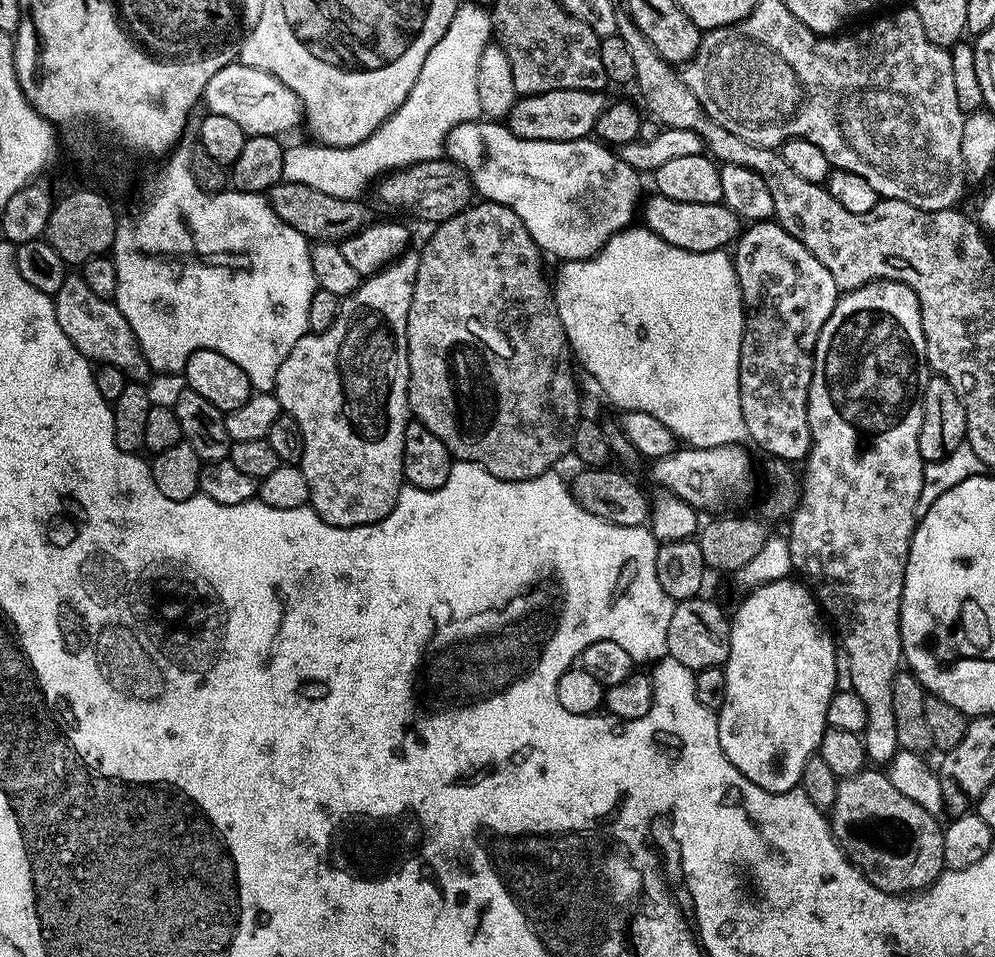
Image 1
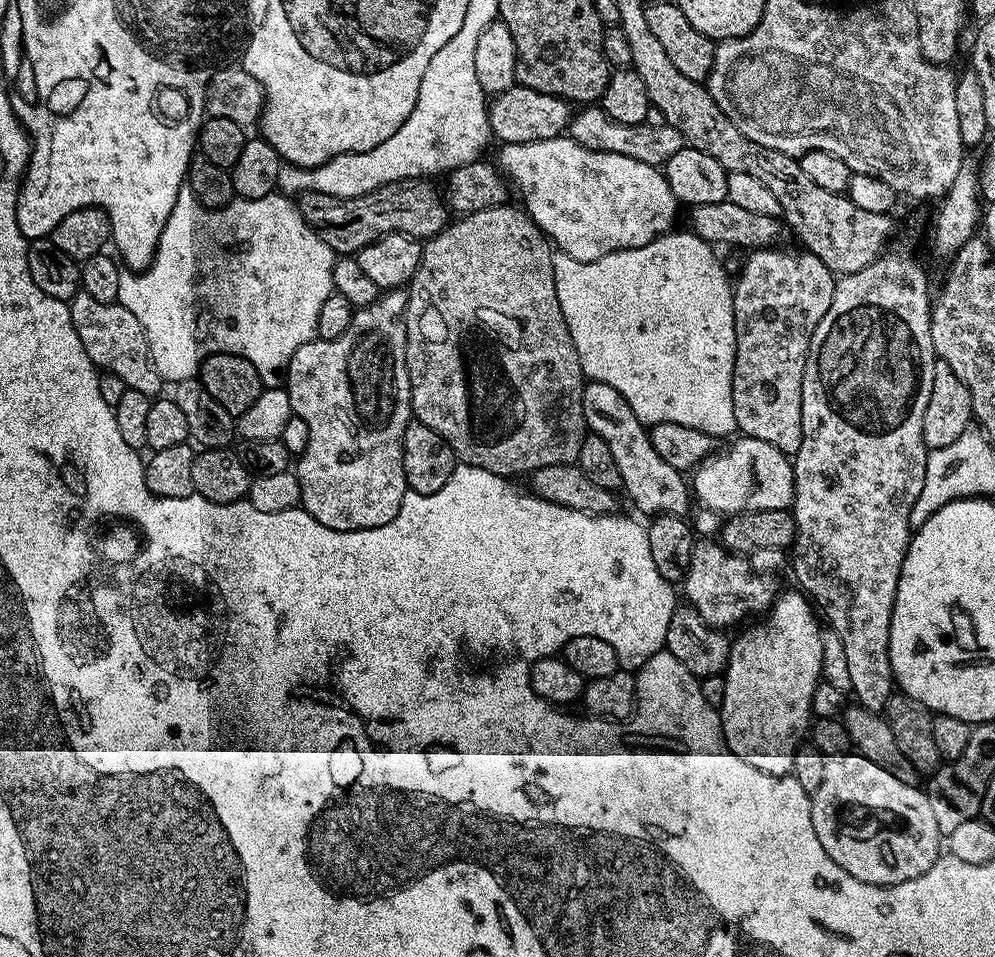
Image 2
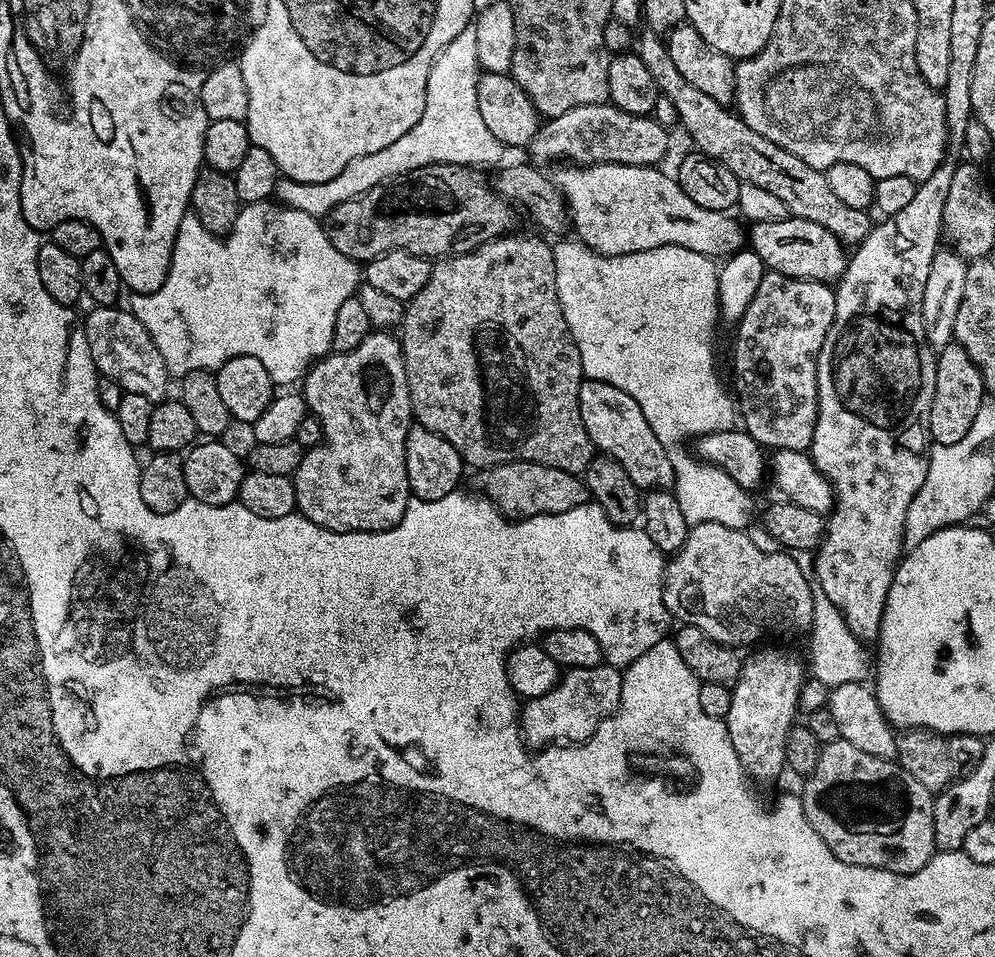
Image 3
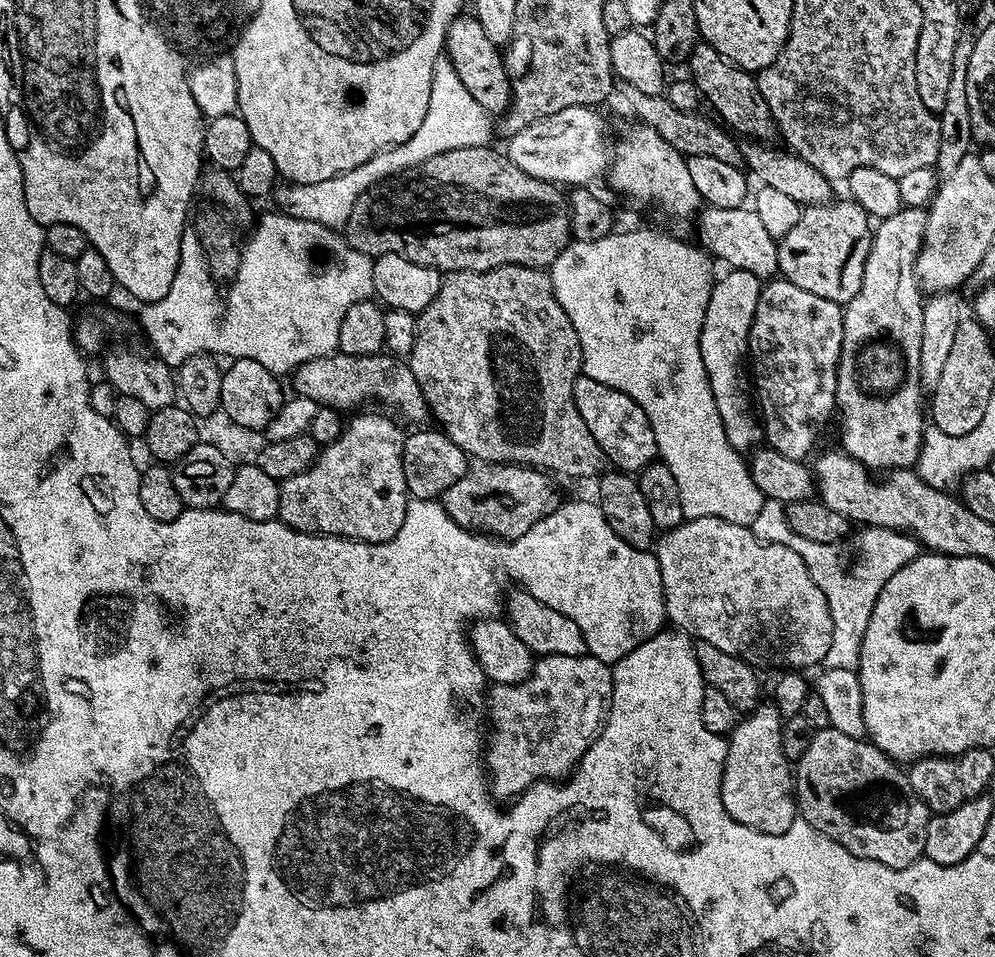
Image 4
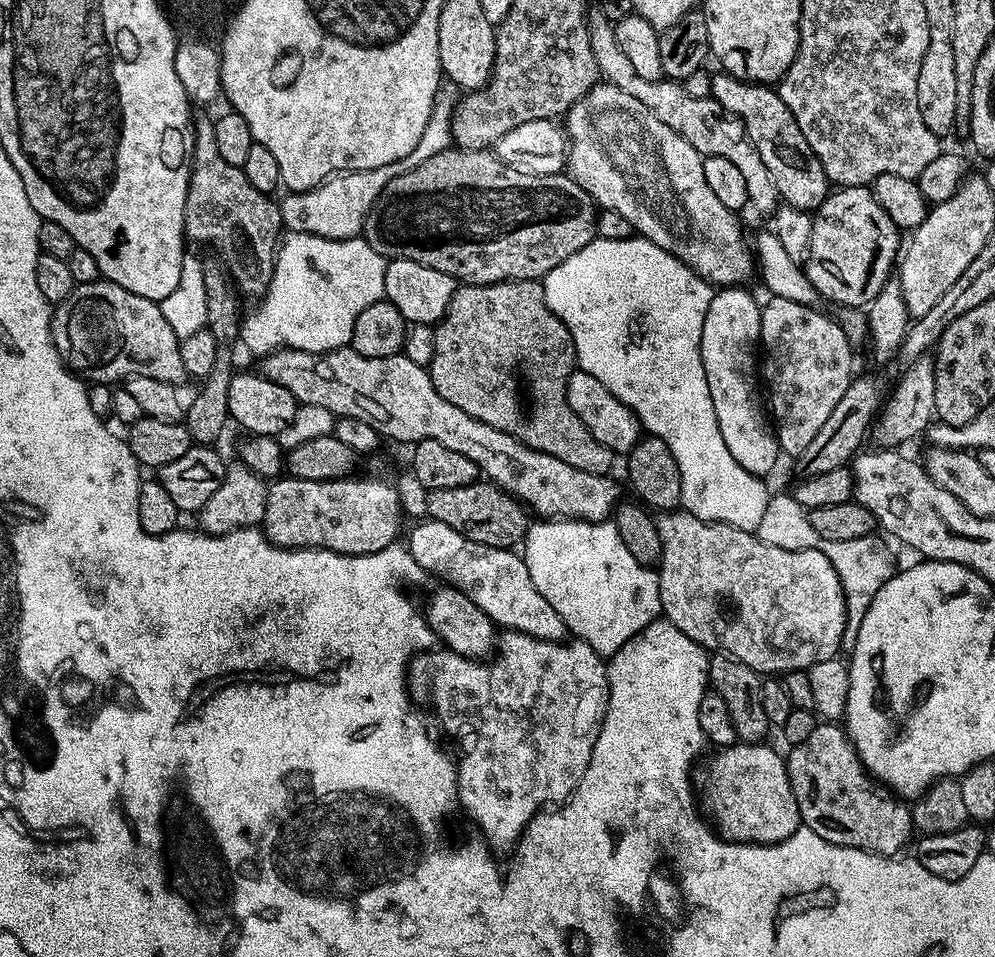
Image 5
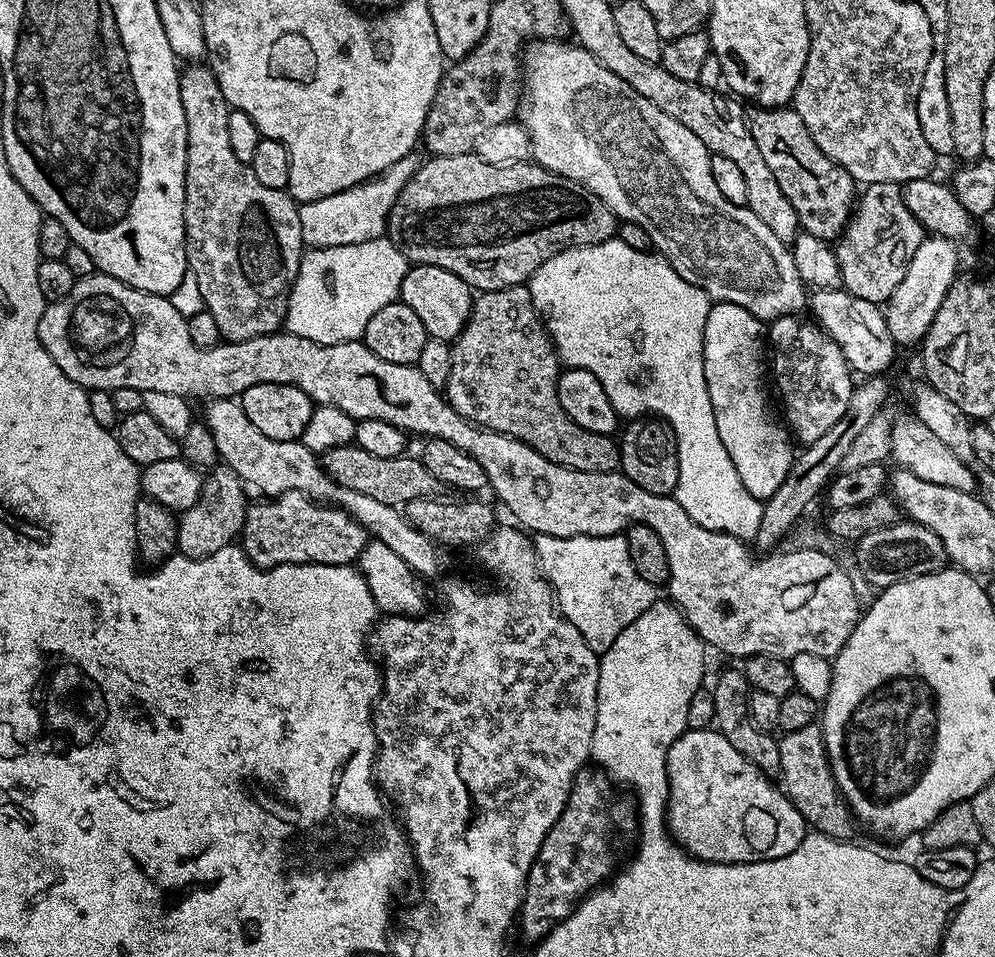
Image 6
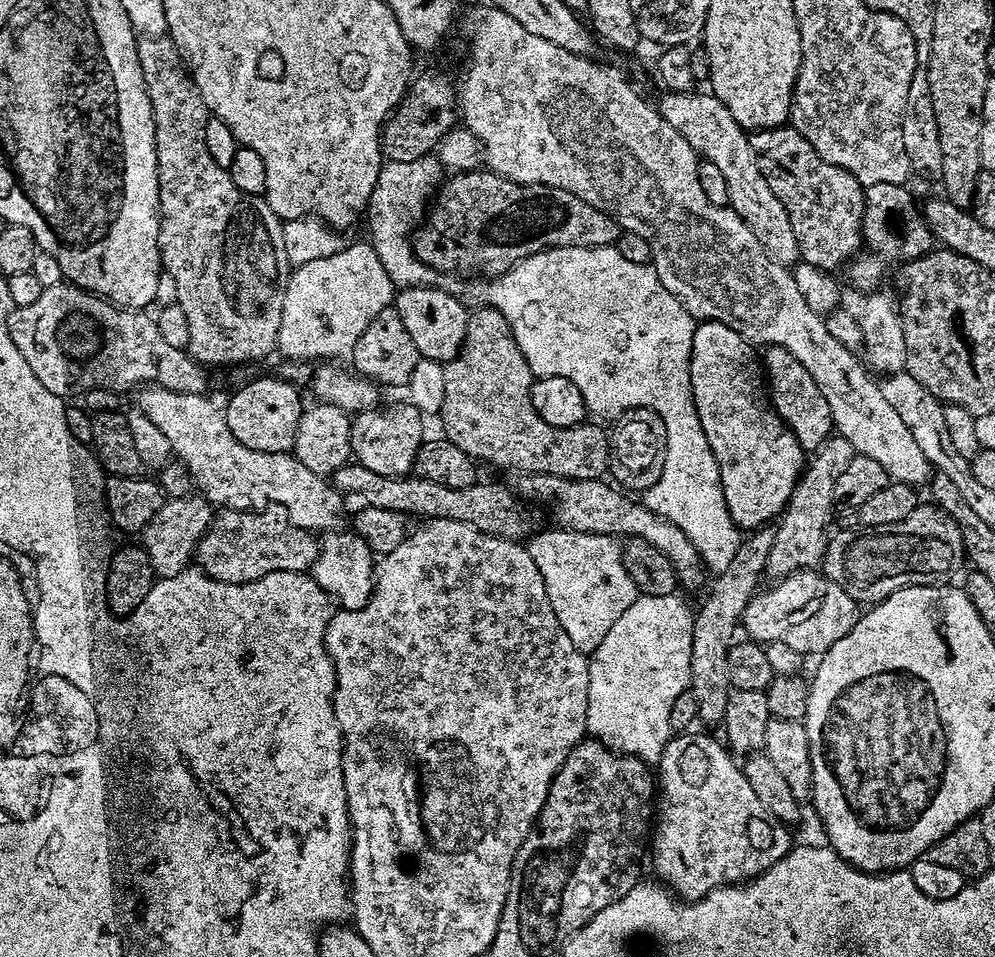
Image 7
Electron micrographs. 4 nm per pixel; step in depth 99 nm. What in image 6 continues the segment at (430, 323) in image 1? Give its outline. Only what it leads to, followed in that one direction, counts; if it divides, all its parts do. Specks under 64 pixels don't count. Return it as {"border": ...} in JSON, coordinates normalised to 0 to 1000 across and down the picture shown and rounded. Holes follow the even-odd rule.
{"border":[[[527,299],[518,301],[506,301],[505,303],[496,303],[495,305],[483,305],[475,312],[474,327],[470,330],[470,335],[466,339],[466,344],[459,349],[457,355],[452,359],[454,369],[452,370],[452,395],[448,402],[448,417],[453,422],[454,427],[462,434],[466,439],[471,439],[473,443],[477,443],[480,447],[485,447],[492,451],[504,451],[505,454],[524,460],[545,474],[545,479],[549,479],[553,483],[561,483],[561,487],[569,487],[573,491],[589,491],[590,493],[618,493],[623,487],[623,466],[615,456],[606,456],[605,454],[597,454],[597,449],[585,449],[585,445],[578,443],[569,433],[569,428],[565,428],[565,424],[561,420],[561,412],[557,404],[557,388],[555,389],[555,380],[551,377],[551,368],[553,372],[553,348],[547,342],[538,320],[535,319],[535,312],[531,310],[531,302]]]}

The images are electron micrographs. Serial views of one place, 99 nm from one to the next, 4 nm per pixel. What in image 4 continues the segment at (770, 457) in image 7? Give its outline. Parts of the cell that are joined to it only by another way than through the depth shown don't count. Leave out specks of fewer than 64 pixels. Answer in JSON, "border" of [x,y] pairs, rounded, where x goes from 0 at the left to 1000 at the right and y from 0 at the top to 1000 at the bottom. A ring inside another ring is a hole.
{"border":[[[738,280],[729,285],[716,299],[714,316],[710,320],[710,332],[706,336],[704,365],[730,458],[741,473],[752,474],[768,460],[768,448],[758,429],[758,418],[754,413],[754,393],[750,388],[752,354],[758,336],[758,326],[762,324],[766,293],[758,285],[746,281]]]}

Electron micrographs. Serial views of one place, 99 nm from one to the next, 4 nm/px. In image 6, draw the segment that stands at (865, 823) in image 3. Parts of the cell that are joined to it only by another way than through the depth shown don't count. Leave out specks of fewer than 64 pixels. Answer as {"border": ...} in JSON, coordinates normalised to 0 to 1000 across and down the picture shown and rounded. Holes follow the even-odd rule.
{"border":[[[823,755],[806,759],[806,763],[789,765],[784,774],[783,818],[795,836],[802,851],[806,851],[813,866],[819,867],[839,878],[855,879],[858,854],[852,839],[845,832],[828,778],[828,768]],[[785,815],[785,816],[784,816]],[[788,818],[788,819],[787,819]]]}

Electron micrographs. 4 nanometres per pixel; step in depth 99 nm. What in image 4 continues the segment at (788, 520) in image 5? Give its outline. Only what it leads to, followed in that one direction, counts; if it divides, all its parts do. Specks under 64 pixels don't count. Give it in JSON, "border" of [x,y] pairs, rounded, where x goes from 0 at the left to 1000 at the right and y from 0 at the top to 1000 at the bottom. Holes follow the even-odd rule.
{"border":[[[769,521],[766,533],[758,541],[754,550],[756,557],[768,568],[781,568],[798,575],[810,587],[810,596],[818,608],[830,621],[836,647],[836,666],[834,679],[830,679],[830,688],[826,691],[828,698],[842,700],[860,700],[864,697],[866,683],[866,667],[870,667],[870,654],[874,654],[874,642],[878,642],[878,633],[882,629],[882,621],[911,591],[926,580],[927,569],[920,560],[912,556],[904,556],[897,552],[878,552],[868,550],[860,560],[860,582],[852,596],[844,590],[844,573],[839,568],[816,566],[814,562],[806,562],[806,558],[798,558],[792,549],[792,533],[785,522]]]}

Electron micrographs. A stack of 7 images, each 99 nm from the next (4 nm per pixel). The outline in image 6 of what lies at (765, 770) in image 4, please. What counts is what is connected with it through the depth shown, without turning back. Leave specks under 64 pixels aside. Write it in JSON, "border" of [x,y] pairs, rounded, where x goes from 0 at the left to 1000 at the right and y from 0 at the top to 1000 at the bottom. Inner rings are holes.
{"border":[[[715,760],[708,762],[691,761],[677,775],[677,780],[673,780],[669,797],[671,800],[671,852],[669,854],[669,864],[675,877],[688,890],[692,890],[699,898],[717,899],[719,903],[753,903],[763,899],[781,899],[787,894],[793,894],[808,879],[809,874],[813,873],[814,866],[809,861],[806,851],[802,851],[802,846],[791,831],[773,812],[764,807],[762,800],[758,800],[758,796],[754,796],[746,788],[742,788],[742,784],[738,784],[738,780],[734,780],[734,775],[730,775],[730,771],[722,763],[717,763]]]}

